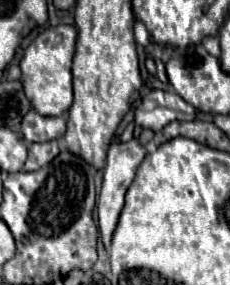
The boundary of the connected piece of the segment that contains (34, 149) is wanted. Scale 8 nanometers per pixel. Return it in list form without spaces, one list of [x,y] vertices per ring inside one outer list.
[[[33,143],[29,145],[29,159],[23,165],[23,171],[37,171],[51,161],[49,143]]]

